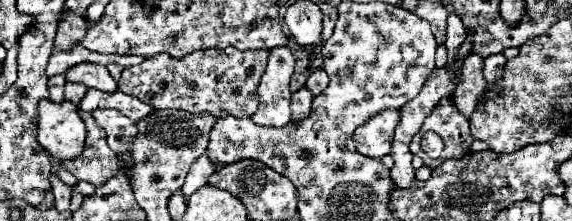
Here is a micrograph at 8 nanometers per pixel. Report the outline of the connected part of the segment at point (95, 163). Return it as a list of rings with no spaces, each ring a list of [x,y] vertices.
[[[78,111],[88,133],[86,133],[86,147],[82,157],[76,161],[62,163],[70,173],[74,173],[76,179],[88,181],[92,185],[104,185],[108,179],[118,175],[120,171],[120,159],[112,149],[108,149],[108,143],[104,141],[104,129],[96,125],[90,113]]]

